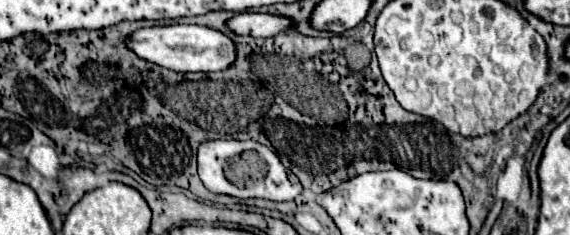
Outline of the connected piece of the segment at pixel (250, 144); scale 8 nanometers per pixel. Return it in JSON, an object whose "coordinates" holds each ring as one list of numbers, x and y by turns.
{"coordinates":[[203,141,197,151,197,169,203,185,213,193,225,193,233,197,263,197,271,201,291,201,302,193,299,179,283,167,279,157,257,141]]}

